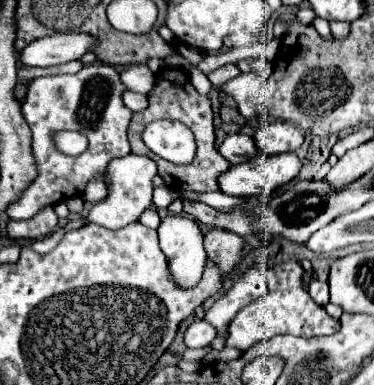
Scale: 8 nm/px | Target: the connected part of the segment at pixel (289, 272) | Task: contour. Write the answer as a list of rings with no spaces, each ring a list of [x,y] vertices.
[[[295,260],[270,267],[265,272],[268,286],[267,294],[253,300],[247,306],[243,306],[237,312],[237,316],[229,324],[227,346],[247,350],[253,344],[267,340],[267,338],[273,338],[277,334],[313,338],[313,336],[327,336],[327,334],[337,332],[341,328],[339,320],[331,318],[325,312],[325,308],[315,304],[313,298],[301,288],[301,272],[303,272],[303,266]]]

